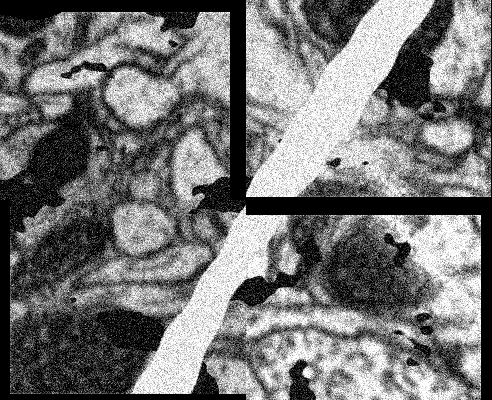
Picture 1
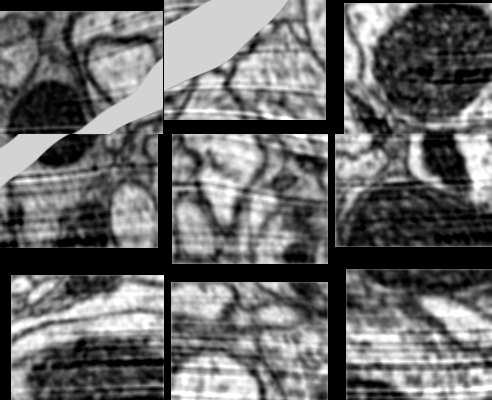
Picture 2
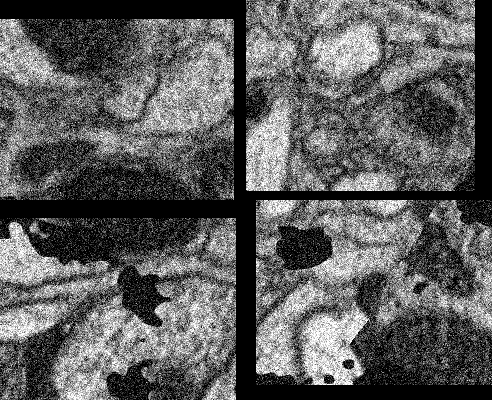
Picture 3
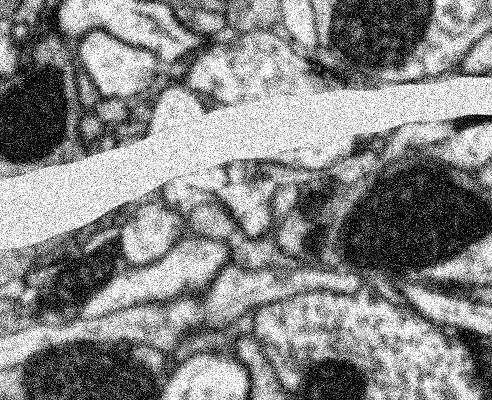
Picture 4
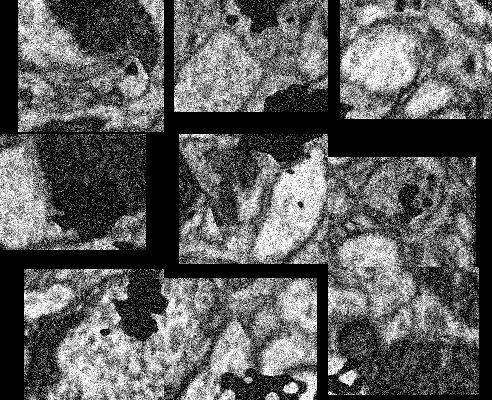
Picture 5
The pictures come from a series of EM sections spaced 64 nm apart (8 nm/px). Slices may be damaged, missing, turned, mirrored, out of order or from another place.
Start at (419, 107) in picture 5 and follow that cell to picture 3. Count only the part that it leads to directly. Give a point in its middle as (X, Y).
(420, 61)

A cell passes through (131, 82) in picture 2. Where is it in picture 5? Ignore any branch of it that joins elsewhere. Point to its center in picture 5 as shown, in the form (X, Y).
(386, 58)

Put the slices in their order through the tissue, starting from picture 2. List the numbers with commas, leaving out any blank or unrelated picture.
2, 4, 1, 3, 5

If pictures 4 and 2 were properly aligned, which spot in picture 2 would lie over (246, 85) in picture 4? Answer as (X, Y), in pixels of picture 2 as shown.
(277, 93)

